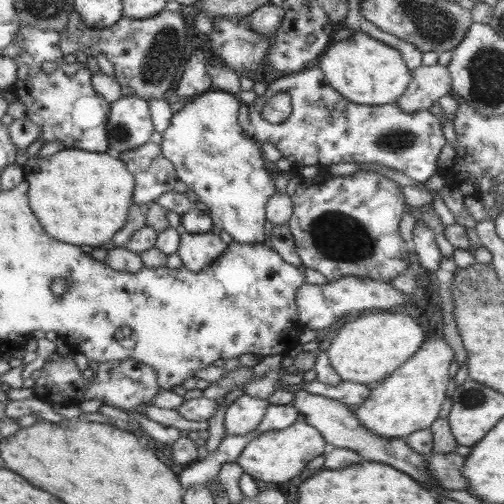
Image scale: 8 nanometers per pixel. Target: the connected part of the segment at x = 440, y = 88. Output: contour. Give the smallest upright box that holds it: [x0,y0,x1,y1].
[394,63,452,112]

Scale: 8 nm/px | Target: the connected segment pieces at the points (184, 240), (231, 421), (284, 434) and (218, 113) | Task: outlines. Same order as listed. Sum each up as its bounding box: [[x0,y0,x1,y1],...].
[[177,230,228,272],[224,394,267,436],[235,421,326,487],[161,90,275,244]]

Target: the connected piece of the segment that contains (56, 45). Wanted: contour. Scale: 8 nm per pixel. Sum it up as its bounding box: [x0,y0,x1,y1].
[13,26,110,153]

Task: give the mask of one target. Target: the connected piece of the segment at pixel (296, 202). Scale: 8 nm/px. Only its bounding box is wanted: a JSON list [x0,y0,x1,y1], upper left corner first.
[287,169,415,282]

